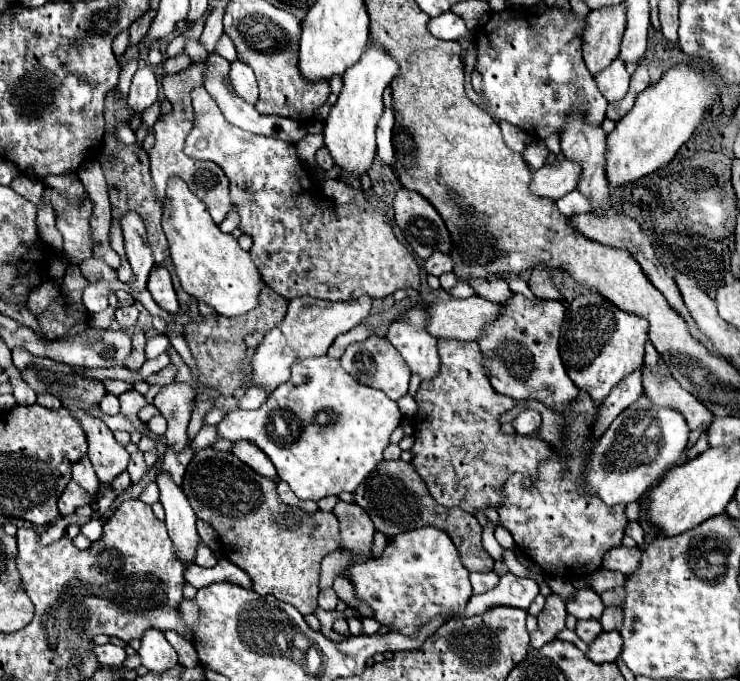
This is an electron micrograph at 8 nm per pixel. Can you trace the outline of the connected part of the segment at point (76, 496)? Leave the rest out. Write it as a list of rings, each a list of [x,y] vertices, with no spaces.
[[[70,481],[62,497],[58,499],[58,509],[60,509],[60,515],[70,515],[76,507],[92,505],[92,501],[94,501],[94,495],[88,495],[84,489],[80,489],[80,485],[76,485],[76,481]]]

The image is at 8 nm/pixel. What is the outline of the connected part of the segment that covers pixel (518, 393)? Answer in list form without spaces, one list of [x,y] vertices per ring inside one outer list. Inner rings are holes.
[[[522,293],[512,295],[512,299],[508,303],[502,303],[504,307],[504,315],[500,315],[484,333],[482,339],[478,339],[478,345],[482,349],[484,355],[484,367],[486,367],[486,375],[492,383],[492,387],[498,393],[504,393],[512,399],[534,399],[544,403],[546,407],[550,407],[552,411],[564,411],[568,405],[572,405],[570,401],[578,397],[576,385],[572,385],[572,379],[566,375],[566,369],[560,361],[560,353],[558,353],[558,333],[560,333],[560,325],[564,319],[564,305],[560,301],[542,301],[542,303],[532,303],[530,299],[526,299]]]

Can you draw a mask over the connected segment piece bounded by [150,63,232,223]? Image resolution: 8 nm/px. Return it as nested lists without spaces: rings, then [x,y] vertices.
[[[190,63],[184,71],[162,77],[162,89],[164,89],[166,99],[172,103],[172,113],[162,115],[154,123],[156,143],[154,143],[154,149],[150,151],[150,169],[152,169],[152,181],[154,181],[154,187],[156,187],[156,193],[158,193],[158,199],[162,201],[163,208],[167,206],[165,197],[168,179],[172,175],[178,175],[178,177],[182,177],[188,183],[190,191],[200,201],[206,203],[214,223],[220,223],[226,217],[226,213],[230,211],[230,205],[232,205],[230,203],[230,193],[228,193],[228,177],[226,177],[226,173],[212,161],[196,161],[196,159],[190,159],[190,157],[184,155],[184,139],[190,133],[194,123],[194,110],[190,91],[194,87],[200,87],[202,81],[204,81],[204,63]]]

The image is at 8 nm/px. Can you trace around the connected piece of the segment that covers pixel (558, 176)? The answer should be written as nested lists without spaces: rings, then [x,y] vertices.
[[[556,159],[552,165],[544,165],[538,171],[532,173],[530,191],[536,197],[544,199],[560,199],[564,193],[570,193],[576,189],[578,177],[580,177],[580,165],[568,159]]]

